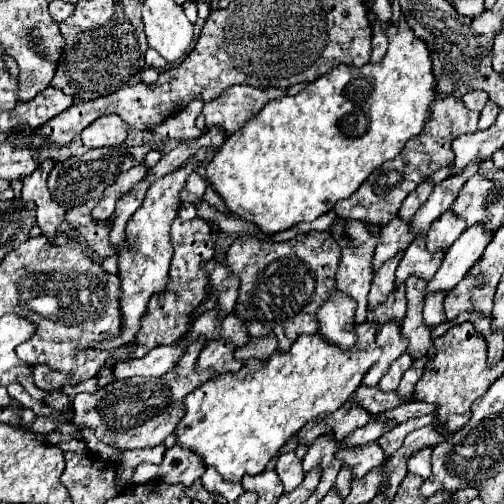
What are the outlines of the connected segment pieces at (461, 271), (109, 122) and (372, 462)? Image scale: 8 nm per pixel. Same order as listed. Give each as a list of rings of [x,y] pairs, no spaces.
[[[474,224],[466,228],[452,244],[452,248],[448,248],[440,270],[428,282],[428,294],[436,290],[452,290],[474,266],[474,262],[484,254],[484,248],[492,242],[494,232],[496,230],[484,228],[484,224]]]
[[[108,114],[98,118],[82,132],[82,142],[86,148],[100,148],[100,146],[120,146],[128,136],[128,128],[120,116]]]
[[[378,442],[372,444],[364,444],[364,446],[356,446],[356,448],[348,448],[348,446],[340,446],[336,456],[352,468],[354,478],[364,478],[372,468],[376,468],[386,456],[382,452],[382,448],[378,446]]]

